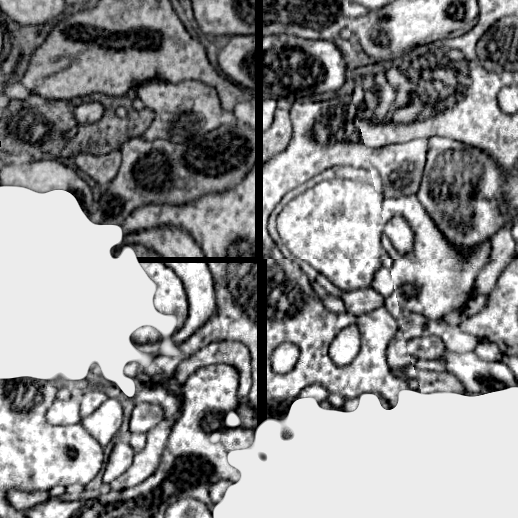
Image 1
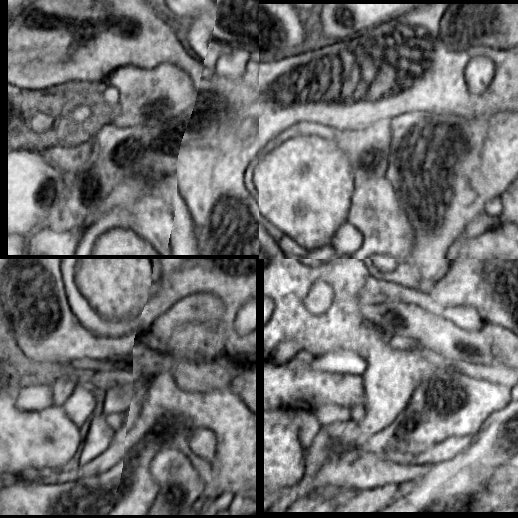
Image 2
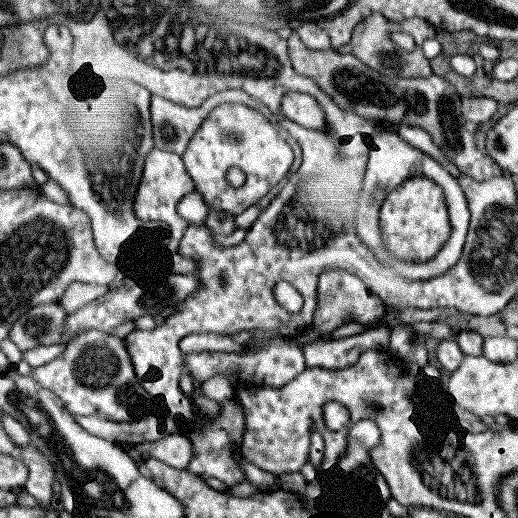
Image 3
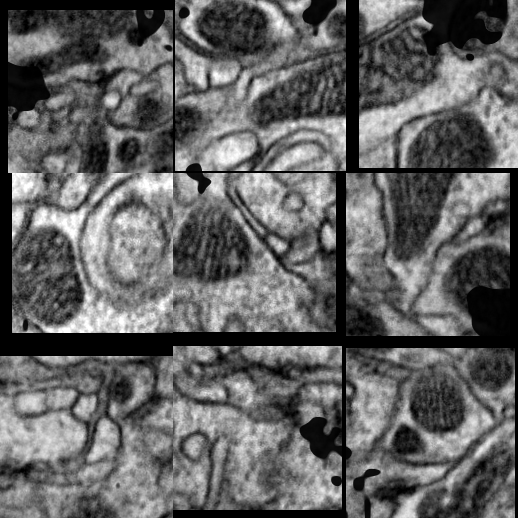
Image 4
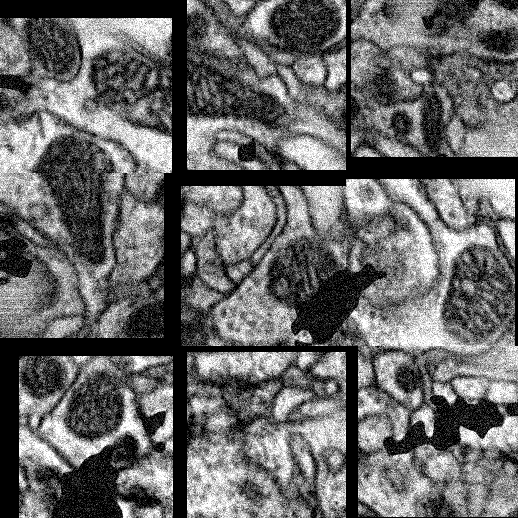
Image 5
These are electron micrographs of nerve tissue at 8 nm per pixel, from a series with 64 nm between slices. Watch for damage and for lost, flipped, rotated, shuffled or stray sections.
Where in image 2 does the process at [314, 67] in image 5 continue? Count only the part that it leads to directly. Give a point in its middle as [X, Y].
[232, 66]

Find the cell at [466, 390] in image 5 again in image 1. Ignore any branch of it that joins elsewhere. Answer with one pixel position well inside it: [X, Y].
[90, 401]

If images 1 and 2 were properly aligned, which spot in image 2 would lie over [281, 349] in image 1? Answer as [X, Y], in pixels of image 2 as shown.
[248, 304]

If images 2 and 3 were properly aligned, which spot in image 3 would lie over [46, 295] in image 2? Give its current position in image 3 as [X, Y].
[484, 244]

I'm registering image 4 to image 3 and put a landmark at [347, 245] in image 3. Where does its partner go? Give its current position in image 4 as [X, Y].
[179, 272]

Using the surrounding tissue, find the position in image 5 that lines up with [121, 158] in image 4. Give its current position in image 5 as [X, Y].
[408, 132]

